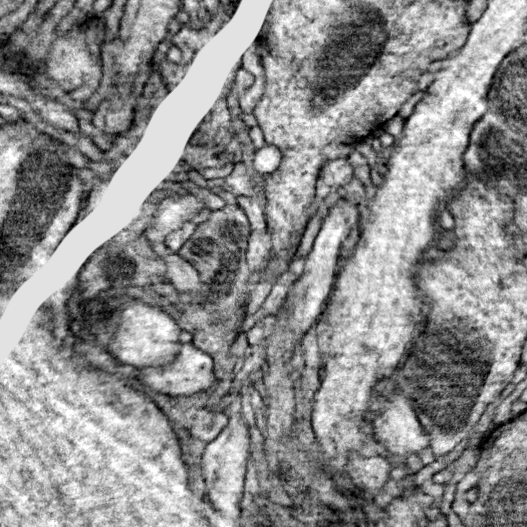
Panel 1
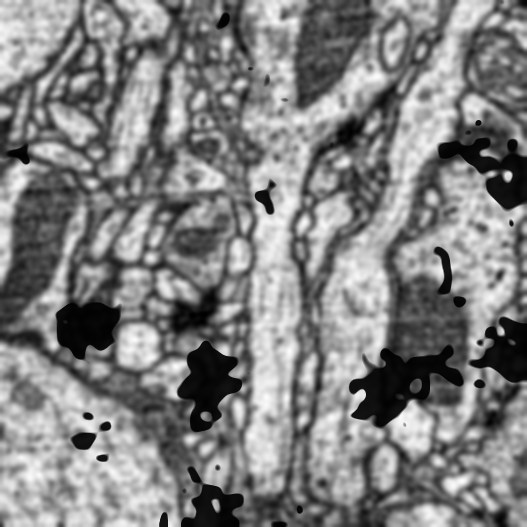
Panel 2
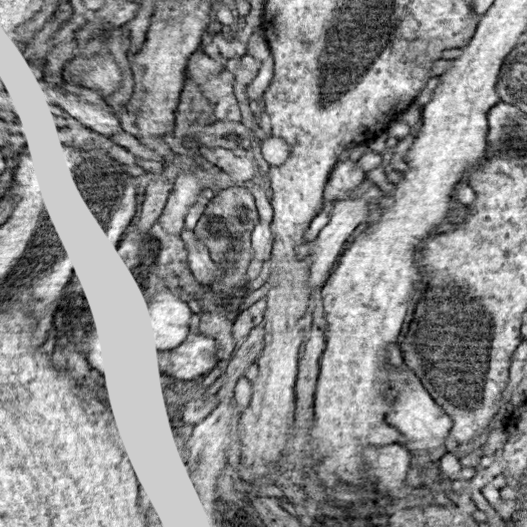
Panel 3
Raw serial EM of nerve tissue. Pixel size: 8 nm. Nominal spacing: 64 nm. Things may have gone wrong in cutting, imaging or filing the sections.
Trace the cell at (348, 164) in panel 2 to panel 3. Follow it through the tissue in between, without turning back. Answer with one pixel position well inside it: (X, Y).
(370, 161)

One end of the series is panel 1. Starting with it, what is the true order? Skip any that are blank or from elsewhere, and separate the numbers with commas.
1, 3, 2

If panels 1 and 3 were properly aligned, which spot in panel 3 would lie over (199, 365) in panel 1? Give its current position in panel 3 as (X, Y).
(201, 348)

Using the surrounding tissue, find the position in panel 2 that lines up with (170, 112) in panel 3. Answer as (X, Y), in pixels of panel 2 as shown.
(148, 124)

